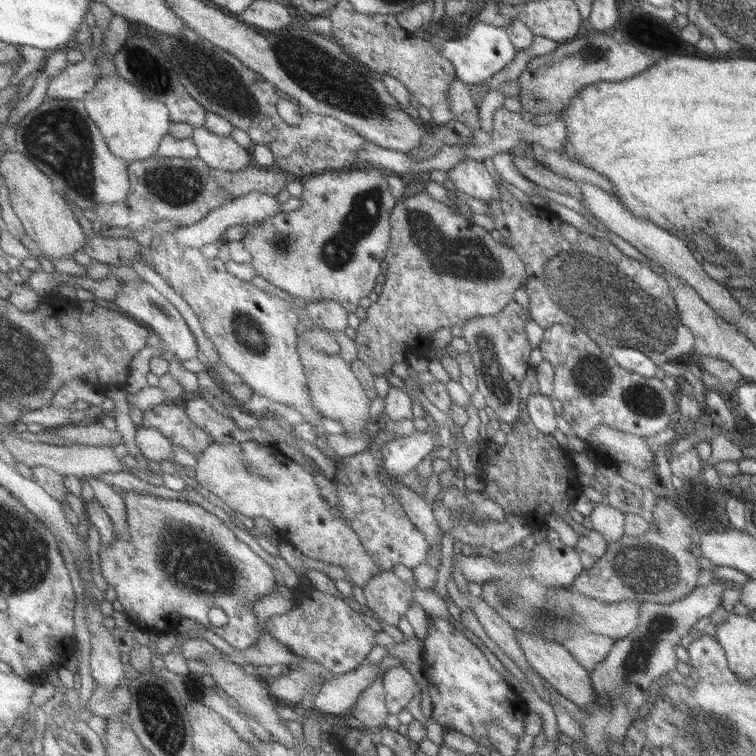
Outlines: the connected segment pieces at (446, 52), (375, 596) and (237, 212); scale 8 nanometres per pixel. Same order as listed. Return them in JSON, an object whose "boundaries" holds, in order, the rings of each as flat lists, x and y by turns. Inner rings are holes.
{"boundaries":[[[472,21,463,39,455,40,455,38,452,38,431,46,443,58,451,62,454,78,469,86,482,83,483,81,487,82,493,74,499,72,505,64,514,58,517,51,508,40,506,29,500,22,489,26,481,21]],[[391,570,377,574,362,590,366,606,391,626,397,626,399,617,405,614,414,600,410,585,397,578]],[[253,191,239,198,229,200,223,206,212,210,211,213,199,222,186,227,177,227,173,232,174,238,185,249,200,249,202,246,214,244,217,240,221,240,222,234,231,226,237,226,237,224,255,225,265,219,270,219,281,212,281,205,281,202,275,196]]]}

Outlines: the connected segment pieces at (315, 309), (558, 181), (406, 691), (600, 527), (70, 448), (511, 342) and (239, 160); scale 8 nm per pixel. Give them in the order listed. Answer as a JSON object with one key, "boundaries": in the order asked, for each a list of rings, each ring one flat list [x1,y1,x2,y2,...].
{"boundaries":[[[327,301,307,303,308,317,323,330,341,330,349,327,348,311,340,302]],[[512,153,510,156,511,162,515,164,519,174,523,178,541,188,571,196,571,198,575,198,581,204,581,200,579,200,579,188,575,186,575,182,549,171,549,169,543,167,542,164,535,161,531,156,515,157]],[[401,665,384,670,382,686,385,692,385,709,391,715,395,715,395,712,399,713,415,696,415,681]],[[601,502,597,503,585,520,588,520,589,528,597,532,607,543,624,539,622,534,624,514,616,508]],[[15,432,3,434,3,443,15,455,17,462,21,462,31,469,35,466,46,466,63,476,77,476,77,478,99,478,102,474,123,472,123,460,115,454,113,447,87,446,71,444,65,446,52,445,41,442,29,442,24,438,17,438]],[[512,301,494,316,476,317,461,325,461,338,467,343,467,353,476,373,476,391,482,394,486,406,493,410,497,419,509,425,513,424,519,416,522,397,518,394,518,386,528,370,527,360,531,346,525,336,524,323,527,320,529,320,528,310]],[[204,126,195,129,192,139,197,143,198,157,213,169,232,173,252,166,252,154,231,136,215,134]]]}

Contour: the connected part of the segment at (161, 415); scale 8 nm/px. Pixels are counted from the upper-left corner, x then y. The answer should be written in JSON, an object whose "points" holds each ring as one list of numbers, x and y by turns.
{"points":[[185,401,176,404,160,404,143,412,139,427,160,430,172,443,181,446,195,457,201,456,215,444,215,439,209,436,209,431,197,426,185,409]]}

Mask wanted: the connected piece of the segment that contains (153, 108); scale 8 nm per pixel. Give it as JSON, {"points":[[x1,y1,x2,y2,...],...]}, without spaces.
{"points":[[119,74,102,76,95,85,95,88,89,91,82,101,90,117,100,127,100,131,104,134,110,150,113,154,126,161,142,161,151,158,157,153,160,142,164,140,165,136,170,134,172,117,168,106,164,102,149,98,140,87,135,86,128,79,121,78]]}

